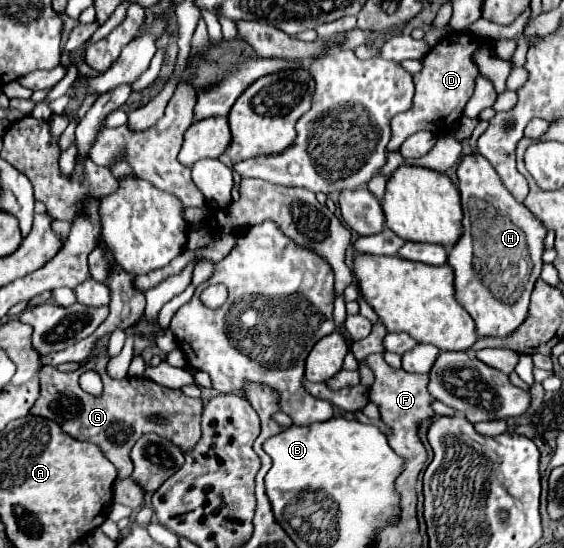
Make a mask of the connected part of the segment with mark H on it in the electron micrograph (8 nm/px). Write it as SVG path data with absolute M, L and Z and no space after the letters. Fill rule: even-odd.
M466 157L458 165L458 191L462 197L462 209L464 209L464 233L460 241L448 251L448 263L454 269L454 283L456 283L456 299L466 307L470 317L476 323L478 337L504 337L510 335L510 331L516 331L520 323L524 323L528 315L528 303L534 283L540 277L542 271L542 253L544 253L544 237L546 227L538 219L534 219L532 211L522 201L516 201L516 215L506 215L510 211L510 199L508 189L500 183L500 175L496 175L496 169L488 163L484 157ZM484 257L484 269L490 263L492 275L482 277L482 259Z

